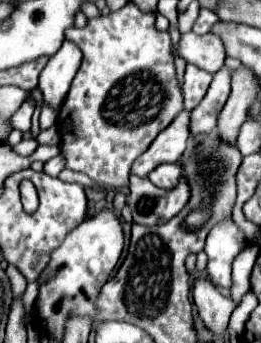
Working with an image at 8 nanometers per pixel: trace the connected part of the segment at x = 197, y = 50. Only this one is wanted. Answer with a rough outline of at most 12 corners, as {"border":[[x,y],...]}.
{"border":[[215,33],[181,35],[175,57],[219,71],[227,57]]}

